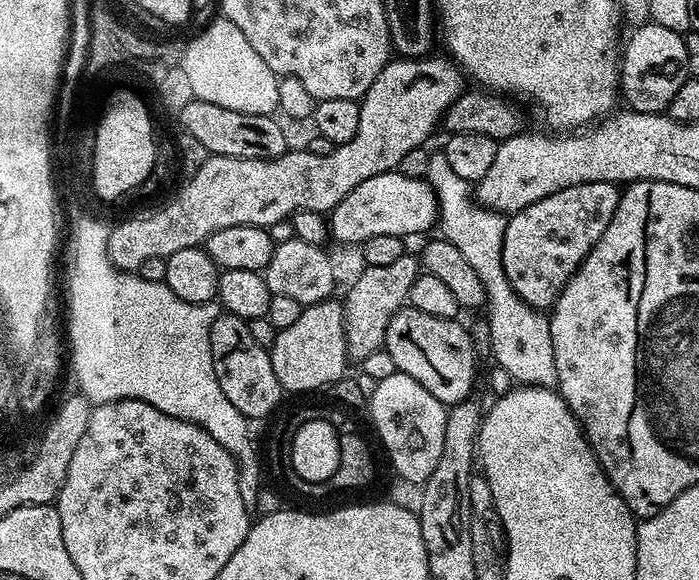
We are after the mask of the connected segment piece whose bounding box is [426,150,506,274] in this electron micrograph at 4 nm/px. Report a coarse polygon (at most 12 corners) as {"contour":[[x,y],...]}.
{"contour":[[431,153],[439,235],[476,274],[504,245],[505,217]]}

